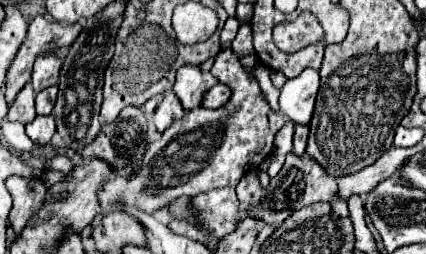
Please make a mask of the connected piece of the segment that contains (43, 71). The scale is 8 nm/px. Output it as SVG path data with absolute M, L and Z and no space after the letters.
M40 55L34 63L34 73L32 73L34 91L42 91L52 85L58 85L60 67L62 67L62 61L56 55Z

